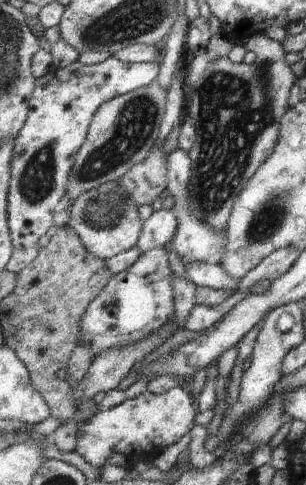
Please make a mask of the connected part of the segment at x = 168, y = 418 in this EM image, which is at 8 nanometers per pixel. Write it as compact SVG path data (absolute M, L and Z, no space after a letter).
M180 386L161 394L145 391L121 404L95 413L90 419L78 423L76 453L98 469L105 465L109 456L124 454L132 463L154 458L167 446L175 445L191 432L198 410L195 399Z

